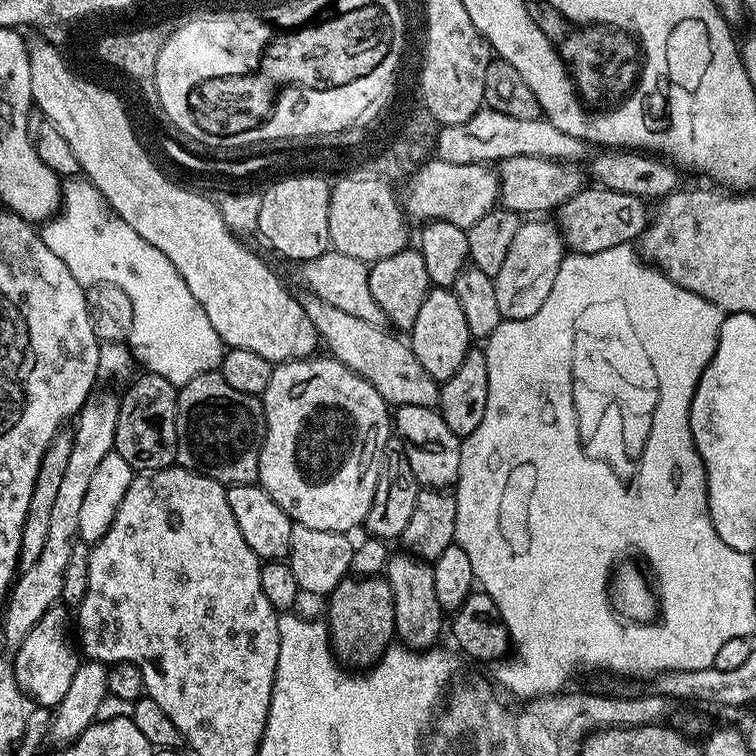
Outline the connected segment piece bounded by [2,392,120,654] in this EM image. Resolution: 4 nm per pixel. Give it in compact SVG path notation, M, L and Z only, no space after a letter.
M104 392L88 397L84 407L75 417L74 451L66 465L58 495L54 501L50 517L50 527L42 555L34 566L23 569L17 575L9 593L8 602L3 605L4 612L4 644L9 648L9 653L16 653L22 646L26 634L34 630L34 626L46 614L46 610L57 607L62 594L62 578L66 578L66 565L70 559L70 550L78 542L78 517L80 516L82 501L86 489L90 486L90 477L94 470L98 470L98 462L106 458L116 446L114 434L118 430L118 410L120 409L120 396Z

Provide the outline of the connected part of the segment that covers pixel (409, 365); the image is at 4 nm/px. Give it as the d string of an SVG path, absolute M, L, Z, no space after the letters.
M304 294L299 297L299 301L306 310L306 318L314 322L319 343L323 347L325 344L328 347L325 349L335 360L342 362L342 366L366 378L366 382L370 382L370 386L382 394L389 406L436 408L439 405L440 384L430 374L426 374L407 339L399 340L395 331L374 322L366 322L366 318L354 318L354 314L346 314L338 310L338 306L330 306L330 302L322 302L322 298L317 296Z

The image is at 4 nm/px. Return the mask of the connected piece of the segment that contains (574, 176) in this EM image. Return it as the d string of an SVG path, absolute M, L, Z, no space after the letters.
M529 156L499 161L498 175L500 178L499 203L509 208L511 212L521 214L555 213L567 200L574 198L574 194L578 194L586 184L586 172L579 163L565 163Z

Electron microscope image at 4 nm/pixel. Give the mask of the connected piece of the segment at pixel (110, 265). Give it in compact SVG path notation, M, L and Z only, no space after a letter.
M68 178L62 184L62 203L59 212L39 229L42 242L50 246L50 251L62 262L68 264L74 278L85 286L110 282L130 297L134 306L134 326L130 330L126 344L131 349L132 359L141 369L166 378L166 382L182 385L190 382L190 378L198 378L198 374L215 372L224 361L226 345L221 340L218 330L210 326L210 318L206 318L206 310L198 306L198 298L190 294L190 286L174 270L170 258L162 254L146 238L142 238L134 229L121 220L111 208L108 201L92 184L84 178Z

